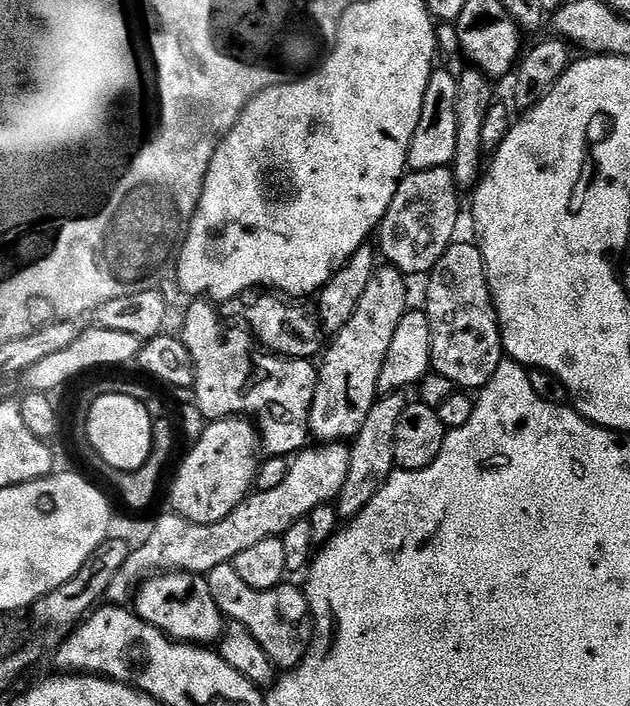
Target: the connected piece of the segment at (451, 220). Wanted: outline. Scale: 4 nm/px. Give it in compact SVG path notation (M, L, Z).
M451 167L431 168L421 172L409 171L401 180L398 190L394 194L394 202L390 202L384 220L379 226L379 255L383 259L385 256L388 259L385 261L399 272L403 272L405 277L413 278L412 276L420 275L423 277L425 274L431 273L434 265L442 258L442 254L446 254L446 250L457 239L456 223L460 220L459 191L461 192L461 189L456 183Z

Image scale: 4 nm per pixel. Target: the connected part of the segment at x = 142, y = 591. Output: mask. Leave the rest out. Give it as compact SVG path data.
M198 572L152 574L136 589L134 599L137 616L182 644L212 646L224 634L226 617L214 602L214 594L210 594L207 575Z

